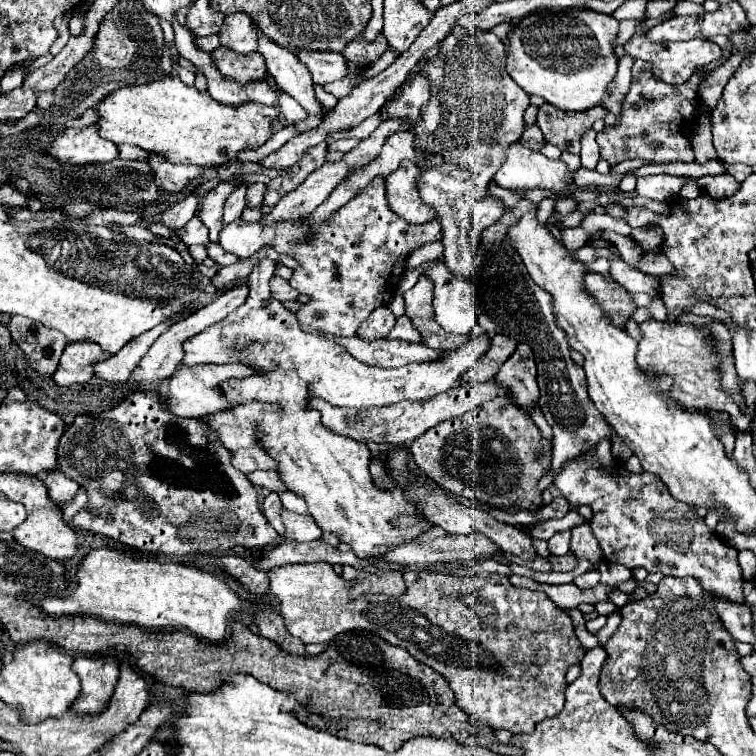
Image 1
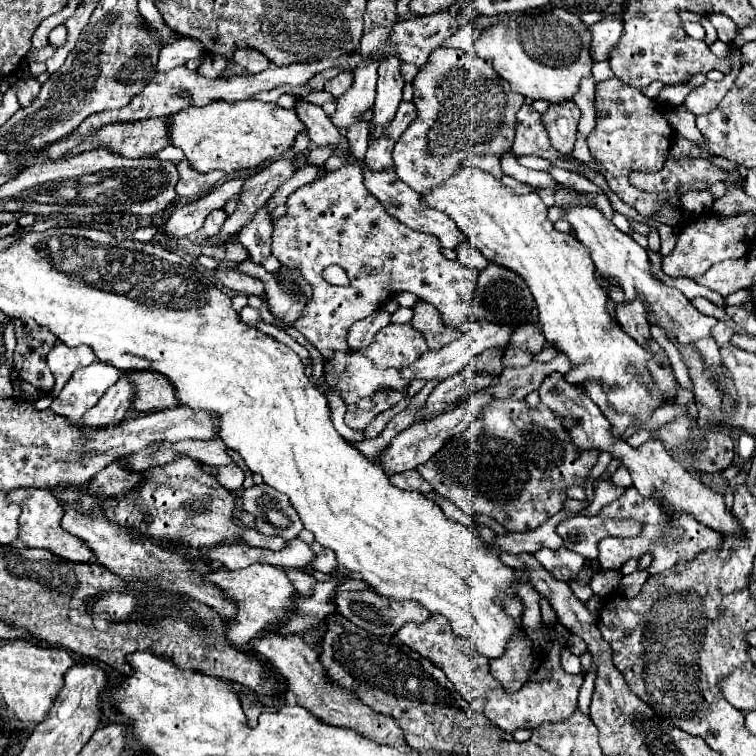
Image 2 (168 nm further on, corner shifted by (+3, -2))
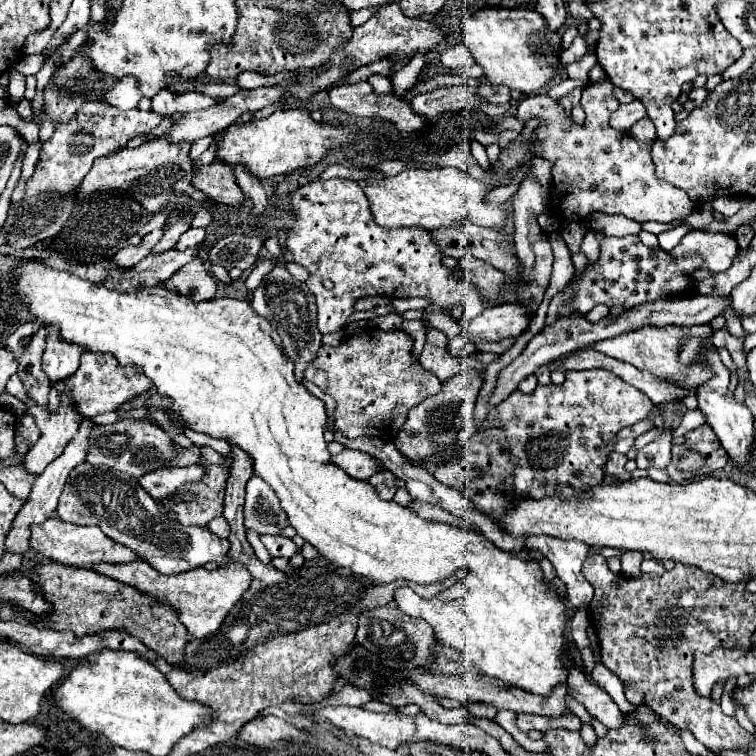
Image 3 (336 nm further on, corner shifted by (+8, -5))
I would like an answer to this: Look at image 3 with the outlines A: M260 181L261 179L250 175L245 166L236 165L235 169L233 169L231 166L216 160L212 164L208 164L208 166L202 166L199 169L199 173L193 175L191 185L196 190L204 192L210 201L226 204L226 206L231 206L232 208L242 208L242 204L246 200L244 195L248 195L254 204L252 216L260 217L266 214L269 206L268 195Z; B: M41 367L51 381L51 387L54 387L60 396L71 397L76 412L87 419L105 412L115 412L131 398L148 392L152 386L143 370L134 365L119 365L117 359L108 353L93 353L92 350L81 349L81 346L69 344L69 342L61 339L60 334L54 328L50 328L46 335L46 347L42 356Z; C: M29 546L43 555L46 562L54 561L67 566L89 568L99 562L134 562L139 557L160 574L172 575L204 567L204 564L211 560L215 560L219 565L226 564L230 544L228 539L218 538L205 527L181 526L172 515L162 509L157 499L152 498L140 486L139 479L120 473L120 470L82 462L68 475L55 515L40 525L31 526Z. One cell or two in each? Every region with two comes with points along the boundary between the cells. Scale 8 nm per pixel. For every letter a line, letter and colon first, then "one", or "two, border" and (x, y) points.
A: two, border (233, 169), (235, 182), (245, 194)
B: two, border (83, 349), (79, 357), (79, 365), (75, 371), (62, 380), (51, 382)
C: two, border (54, 515), (76, 525), (96, 525), (113, 540), (122, 543), (138, 556)

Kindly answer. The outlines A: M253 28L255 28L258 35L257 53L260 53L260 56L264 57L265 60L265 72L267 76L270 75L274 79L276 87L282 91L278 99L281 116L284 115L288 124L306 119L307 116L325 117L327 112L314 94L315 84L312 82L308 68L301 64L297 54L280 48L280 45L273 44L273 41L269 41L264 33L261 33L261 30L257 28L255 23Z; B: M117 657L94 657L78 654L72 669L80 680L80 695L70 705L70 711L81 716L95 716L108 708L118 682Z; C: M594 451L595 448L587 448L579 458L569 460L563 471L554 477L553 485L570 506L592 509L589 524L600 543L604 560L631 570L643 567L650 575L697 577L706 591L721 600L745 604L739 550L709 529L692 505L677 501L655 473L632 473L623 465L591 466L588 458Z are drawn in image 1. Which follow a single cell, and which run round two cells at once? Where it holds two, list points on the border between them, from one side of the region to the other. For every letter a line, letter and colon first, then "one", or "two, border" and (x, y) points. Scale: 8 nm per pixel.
A: two, border (282, 93), (285, 92), (291, 96), (307, 115)
B: one
C: one

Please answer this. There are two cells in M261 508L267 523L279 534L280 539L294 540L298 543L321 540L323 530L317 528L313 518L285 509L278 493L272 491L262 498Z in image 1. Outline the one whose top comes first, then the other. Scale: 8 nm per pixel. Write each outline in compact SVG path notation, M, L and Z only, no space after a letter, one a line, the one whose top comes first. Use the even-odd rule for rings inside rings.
M272 491L268 496L262 498L262 511L267 520L267 523L279 534L280 539L283 538L285 529L280 519L280 511L284 509L280 500L280 495Z
M288 509L280 511L280 519L284 525L285 533L282 539L294 540L298 543L316 541L323 535L323 530L317 528L313 518L309 515L299 515Z

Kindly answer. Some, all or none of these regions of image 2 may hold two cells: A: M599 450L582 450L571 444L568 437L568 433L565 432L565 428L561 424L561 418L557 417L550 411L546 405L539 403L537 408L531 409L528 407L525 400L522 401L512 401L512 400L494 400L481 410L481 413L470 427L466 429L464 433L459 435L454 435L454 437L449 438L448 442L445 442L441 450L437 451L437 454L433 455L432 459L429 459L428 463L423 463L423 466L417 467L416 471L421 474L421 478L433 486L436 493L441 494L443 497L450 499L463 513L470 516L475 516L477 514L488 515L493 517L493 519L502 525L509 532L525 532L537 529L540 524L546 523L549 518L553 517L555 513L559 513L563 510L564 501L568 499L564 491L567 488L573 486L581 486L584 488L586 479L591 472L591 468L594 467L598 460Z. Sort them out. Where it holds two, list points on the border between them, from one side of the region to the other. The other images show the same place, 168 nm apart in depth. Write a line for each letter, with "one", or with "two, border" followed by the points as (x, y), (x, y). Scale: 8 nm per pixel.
A: one

